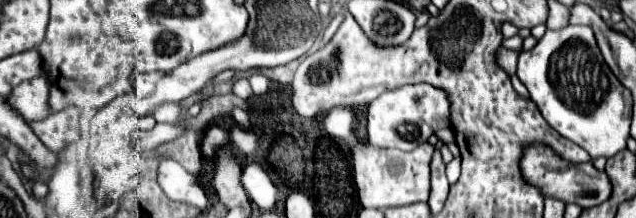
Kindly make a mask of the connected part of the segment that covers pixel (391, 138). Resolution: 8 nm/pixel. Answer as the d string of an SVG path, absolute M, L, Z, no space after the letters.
M419 83L419 85L405 85L401 89L383 93L369 105L369 143L373 147L383 149L401 149L411 151L413 147L419 147L425 143L433 131L449 125L449 101L445 97L445 91L435 89L433 85Z

